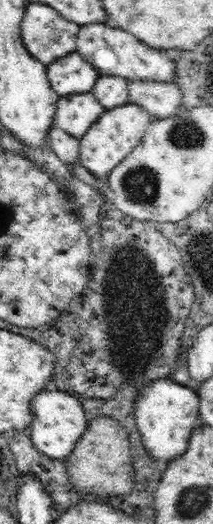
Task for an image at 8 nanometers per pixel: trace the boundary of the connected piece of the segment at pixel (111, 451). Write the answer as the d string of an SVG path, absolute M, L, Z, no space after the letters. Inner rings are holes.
M102 416L88 421L85 433L67 456L67 475L77 492L91 493L95 498L128 494L135 485L135 463L128 433L114 417Z

